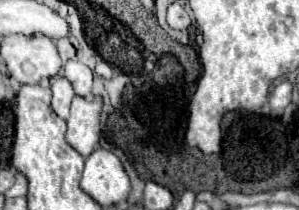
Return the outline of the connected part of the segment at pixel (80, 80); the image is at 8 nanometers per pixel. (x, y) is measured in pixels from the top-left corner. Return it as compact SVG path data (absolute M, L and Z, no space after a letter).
M66 62L64 64L64 76L70 80L74 92L82 98L92 96L92 70L80 62Z

